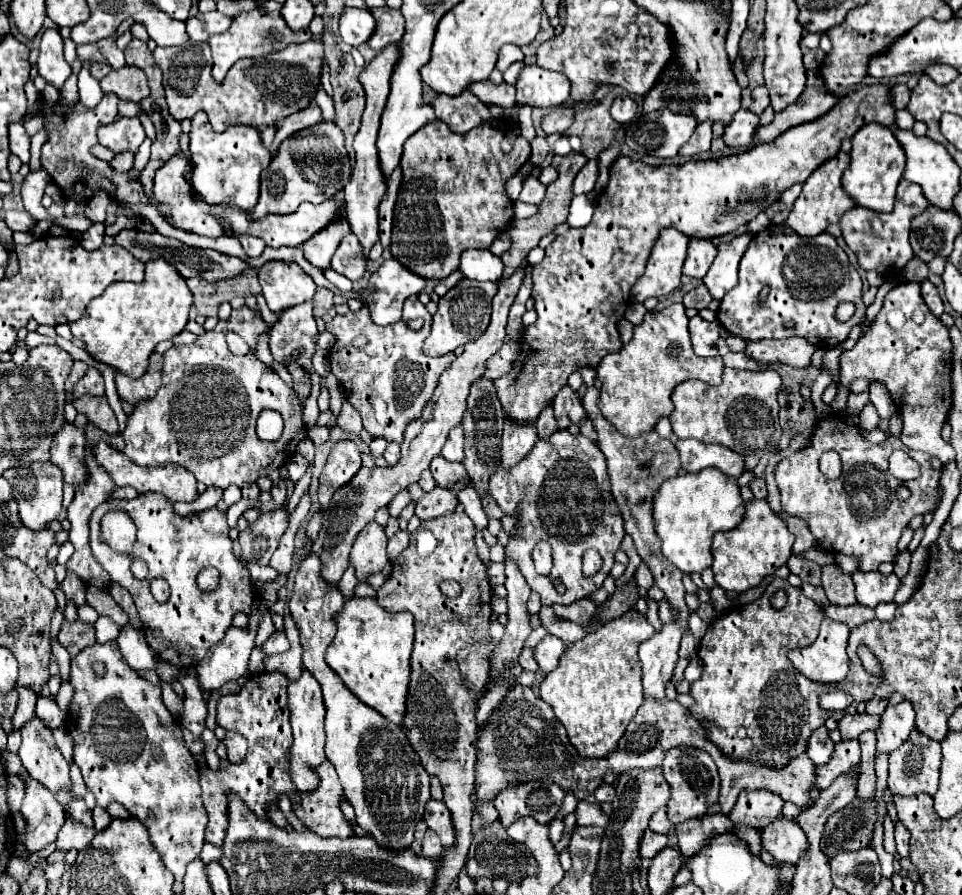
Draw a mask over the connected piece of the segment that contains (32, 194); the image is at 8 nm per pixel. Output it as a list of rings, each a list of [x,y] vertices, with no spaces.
[[[40,170],[40,172],[30,172],[30,174],[24,178],[24,184],[22,184],[24,208],[26,208],[26,212],[28,212],[34,220],[38,220],[38,222],[50,218],[48,210],[42,206],[44,188],[46,188],[48,182],[50,182],[50,178],[46,178],[46,172]]]

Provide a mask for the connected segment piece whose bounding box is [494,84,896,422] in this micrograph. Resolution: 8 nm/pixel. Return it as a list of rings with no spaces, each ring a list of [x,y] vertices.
[[[884,84],[862,86],[856,92],[840,98],[838,104],[818,120],[798,124],[770,144],[756,144],[748,152],[720,160],[692,160],[682,166],[650,166],[630,156],[618,156],[610,166],[610,182],[604,192],[606,196],[598,198],[592,222],[584,228],[570,228],[568,234],[558,236],[546,248],[544,260],[538,262],[532,270],[532,296],[536,302],[534,310],[538,320],[524,330],[524,338],[520,340],[522,350],[512,370],[494,380],[506,416],[516,422],[536,422],[540,410],[552,402],[554,394],[566,384],[568,376],[576,368],[596,366],[606,354],[618,352],[622,348],[616,322],[624,316],[624,302],[630,298],[634,282],[644,274],[648,254],[654,240],[658,238],[658,230],[672,226],[692,238],[714,238],[734,232],[740,224],[748,224],[760,210],[766,210],[770,204],[774,204],[788,186],[796,182],[802,184],[822,162],[836,156],[844,138],[852,138],[862,126],[870,122],[892,126],[896,108],[892,104],[890,90],[892,88]]]

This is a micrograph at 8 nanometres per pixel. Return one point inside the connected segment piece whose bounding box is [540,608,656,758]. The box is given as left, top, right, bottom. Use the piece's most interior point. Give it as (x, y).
(595, 691)

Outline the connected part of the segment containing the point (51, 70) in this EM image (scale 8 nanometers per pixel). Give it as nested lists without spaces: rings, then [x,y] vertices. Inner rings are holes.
[[[46,28],[40,42],[40,56],[38,56],[38,72],[46,78],[46,82],[54,84],[58,90],[72,74],[70,64],[64,60],[64,44],[58,28]]]

